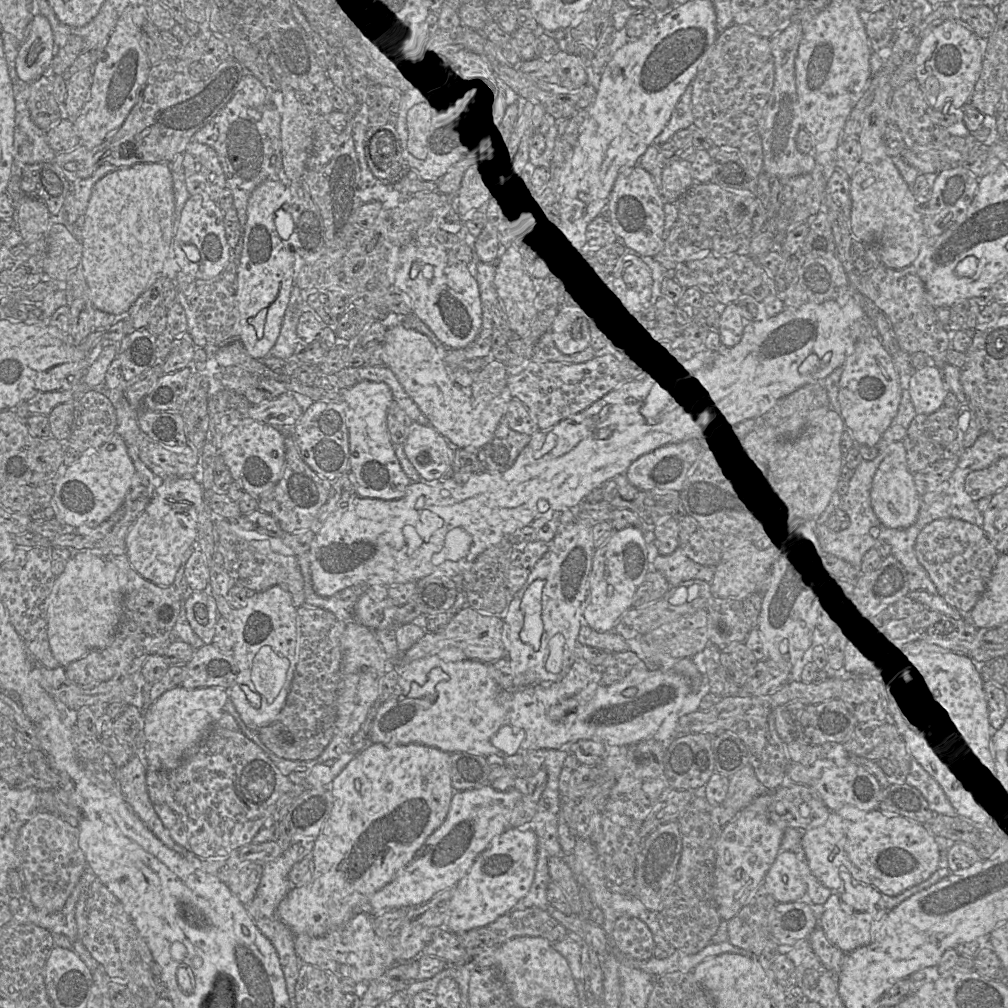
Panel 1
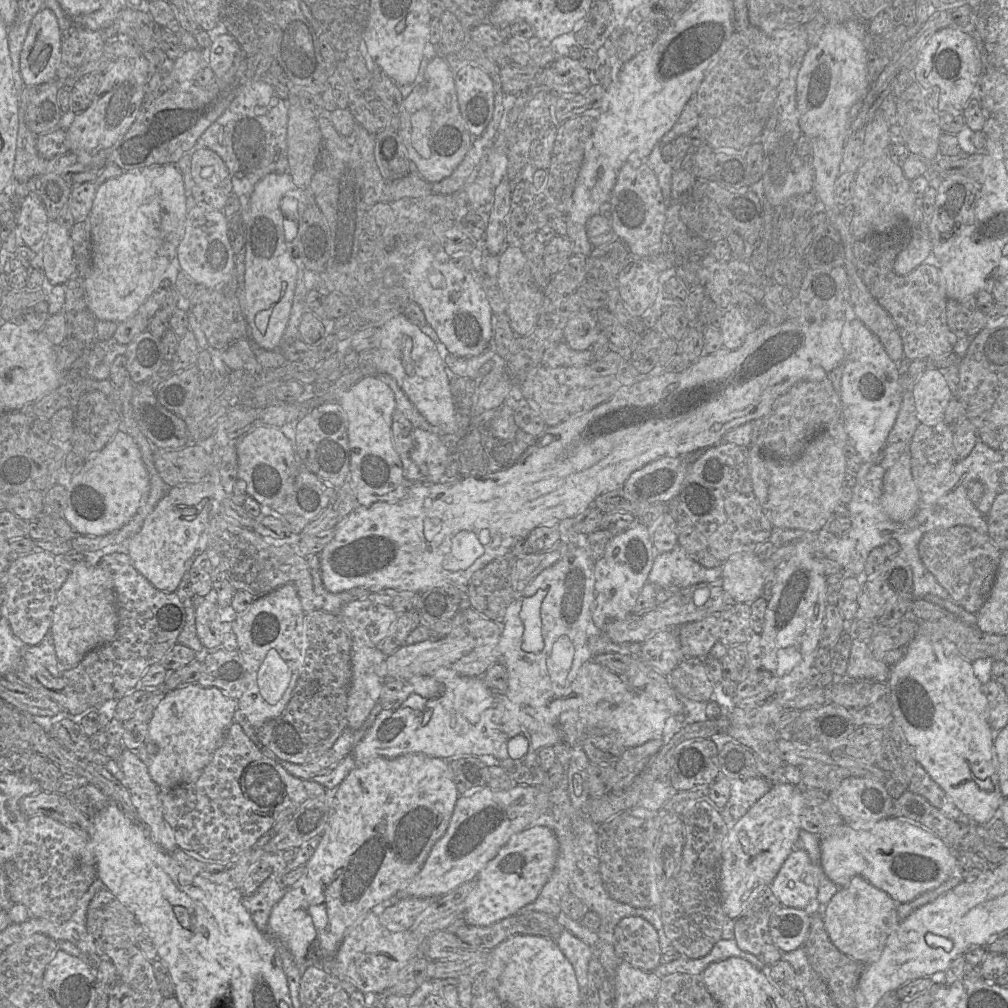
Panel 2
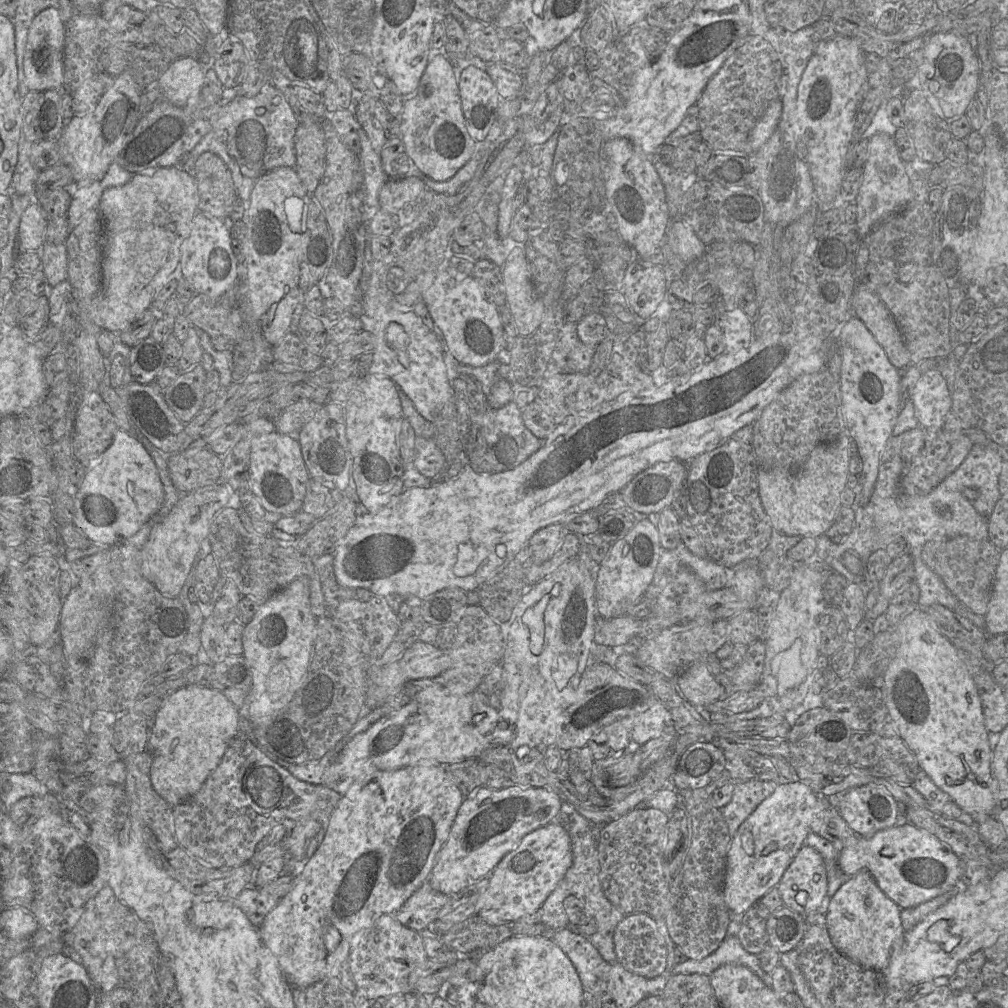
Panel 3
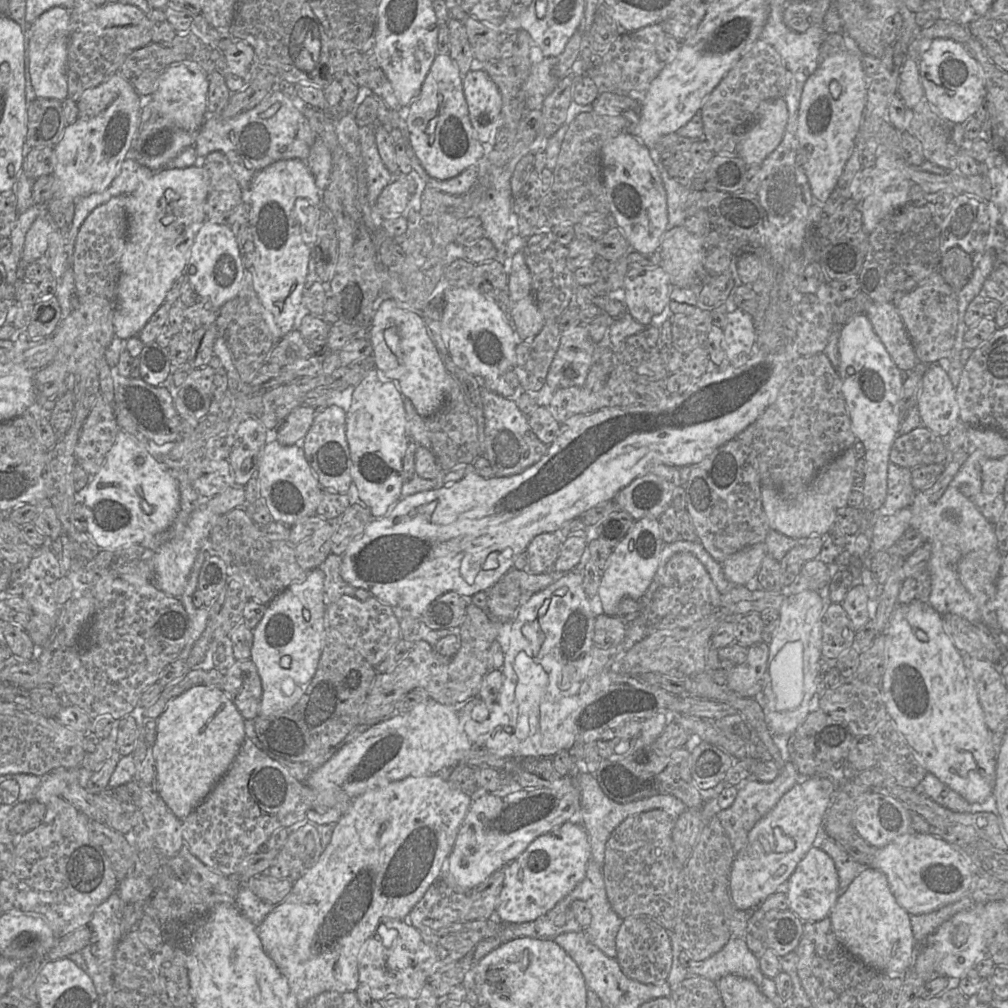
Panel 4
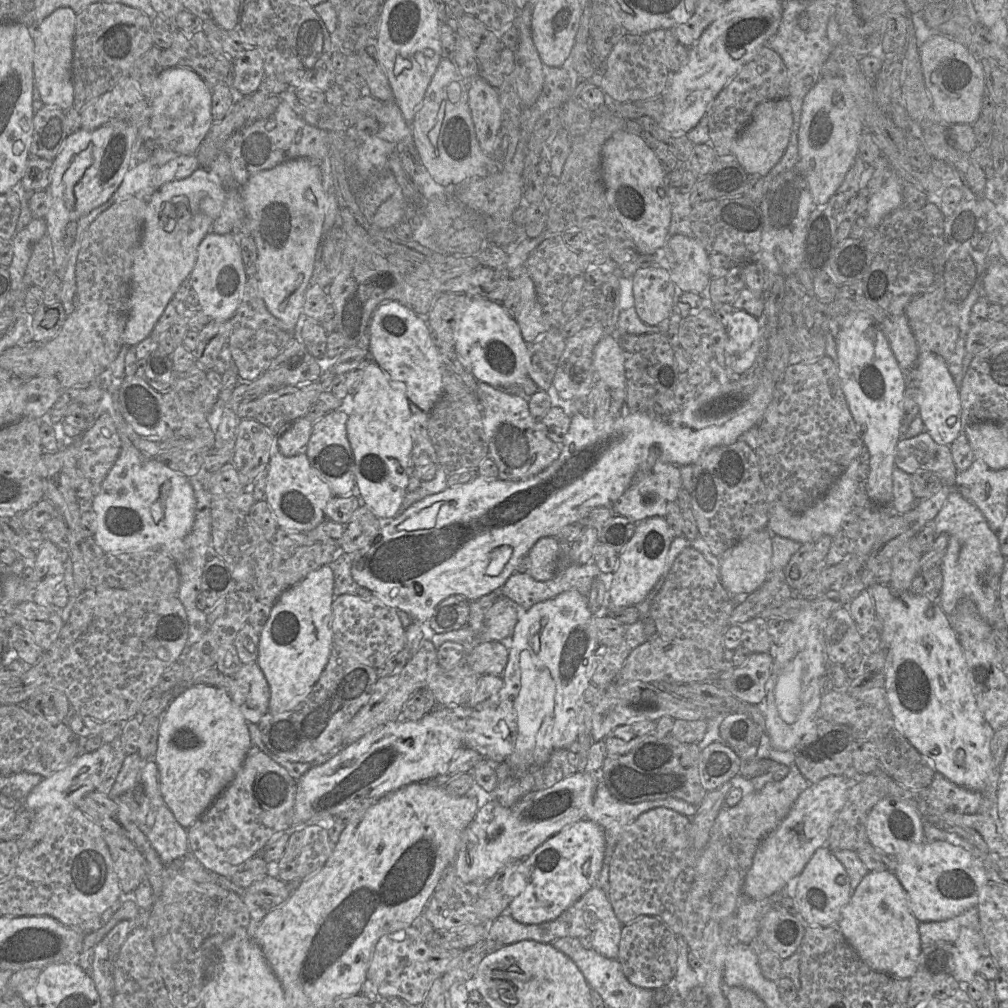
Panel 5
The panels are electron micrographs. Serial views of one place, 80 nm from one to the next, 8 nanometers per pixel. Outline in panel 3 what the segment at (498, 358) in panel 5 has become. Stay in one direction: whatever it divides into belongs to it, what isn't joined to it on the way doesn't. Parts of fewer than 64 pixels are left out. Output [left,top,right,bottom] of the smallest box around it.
[422,267,505,367]

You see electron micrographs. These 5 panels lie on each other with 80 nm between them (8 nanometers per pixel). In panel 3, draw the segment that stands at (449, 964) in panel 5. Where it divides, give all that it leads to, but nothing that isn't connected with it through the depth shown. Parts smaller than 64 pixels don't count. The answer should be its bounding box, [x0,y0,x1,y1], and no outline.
[349,914,427,1000]

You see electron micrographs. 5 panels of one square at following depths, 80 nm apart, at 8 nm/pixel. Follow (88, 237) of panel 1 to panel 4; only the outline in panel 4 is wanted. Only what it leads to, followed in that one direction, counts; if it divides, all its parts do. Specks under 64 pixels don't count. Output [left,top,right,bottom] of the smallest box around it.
[113,168,209,340]

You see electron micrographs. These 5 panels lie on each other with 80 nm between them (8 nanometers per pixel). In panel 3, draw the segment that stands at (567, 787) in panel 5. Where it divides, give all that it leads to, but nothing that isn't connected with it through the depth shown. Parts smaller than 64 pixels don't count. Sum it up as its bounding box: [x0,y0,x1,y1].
[427,787,562,895]

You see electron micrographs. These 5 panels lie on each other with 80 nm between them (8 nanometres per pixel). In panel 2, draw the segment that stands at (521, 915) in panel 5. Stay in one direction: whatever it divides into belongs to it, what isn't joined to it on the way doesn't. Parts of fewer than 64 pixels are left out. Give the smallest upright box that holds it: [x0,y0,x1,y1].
[462,825,558,927]

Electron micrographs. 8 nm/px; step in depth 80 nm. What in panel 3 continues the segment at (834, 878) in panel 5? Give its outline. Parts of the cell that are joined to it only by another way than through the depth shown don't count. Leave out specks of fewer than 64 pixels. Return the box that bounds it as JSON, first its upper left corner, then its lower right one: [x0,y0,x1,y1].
[776,845,828,916]

